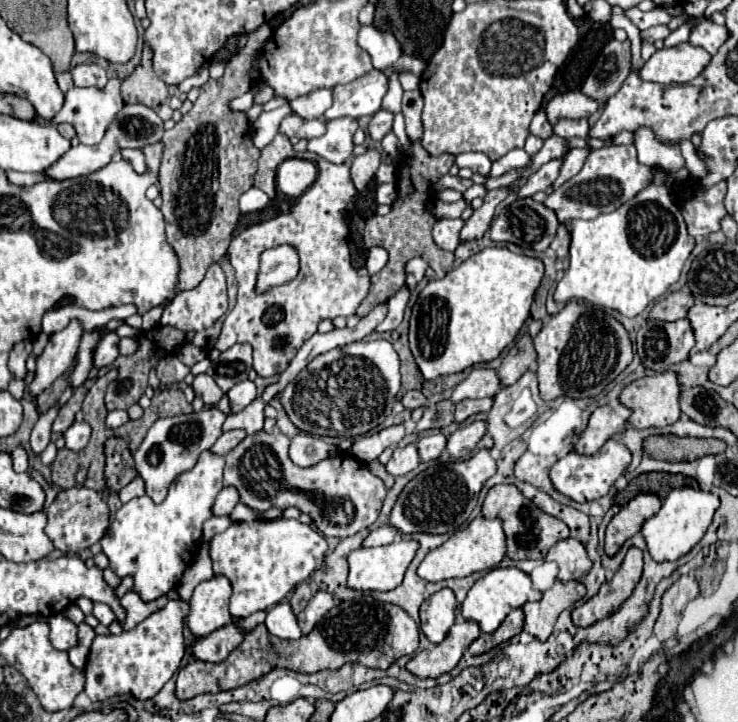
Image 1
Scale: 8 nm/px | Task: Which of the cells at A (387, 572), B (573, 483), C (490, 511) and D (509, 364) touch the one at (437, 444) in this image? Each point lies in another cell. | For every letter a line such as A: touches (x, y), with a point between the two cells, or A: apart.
A: apart
B: apart
C: apart
D: apart

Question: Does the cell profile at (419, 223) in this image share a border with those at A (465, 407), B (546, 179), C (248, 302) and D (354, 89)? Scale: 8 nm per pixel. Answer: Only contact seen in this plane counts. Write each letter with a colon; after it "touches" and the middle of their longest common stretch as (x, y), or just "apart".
A: apart
B: apart
C: touches (365, 296)
D: apart

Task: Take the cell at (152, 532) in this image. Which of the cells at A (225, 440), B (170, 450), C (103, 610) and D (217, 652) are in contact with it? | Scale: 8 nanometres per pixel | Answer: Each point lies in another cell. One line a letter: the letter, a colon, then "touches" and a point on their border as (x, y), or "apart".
A: touches (216, 453)
B: touches (175, 480)
C: apart
D: apart

